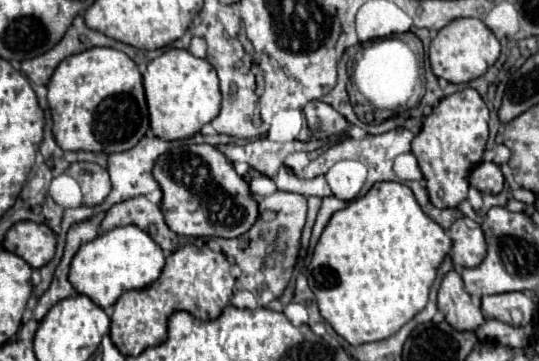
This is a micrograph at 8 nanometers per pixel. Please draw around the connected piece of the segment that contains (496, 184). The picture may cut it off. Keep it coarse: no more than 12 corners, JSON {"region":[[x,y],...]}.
{"region":[[494,162],[470,172],[470,186],[482,194],[500,194],[504,176]]}

